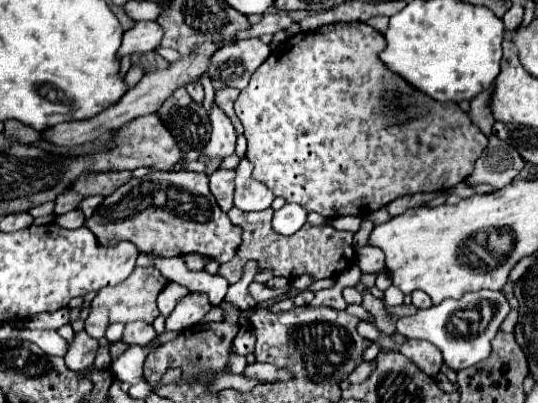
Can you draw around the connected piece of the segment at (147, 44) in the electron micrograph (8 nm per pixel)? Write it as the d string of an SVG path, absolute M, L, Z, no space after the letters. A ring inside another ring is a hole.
M138 21L130 31L124 33L121 46L117 52L120 61L130 53L153 51L162 41L162 27L156 21Z

